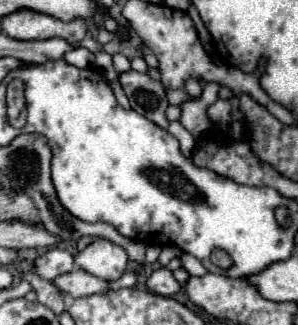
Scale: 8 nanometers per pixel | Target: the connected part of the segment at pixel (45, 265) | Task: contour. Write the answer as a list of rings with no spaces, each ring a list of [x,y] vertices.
[[[52,248],[34,260],[34,272],[44,280],[54,280],[56,276],[70,272],[72,268],[74,268],[72,254],[60,248]]]

